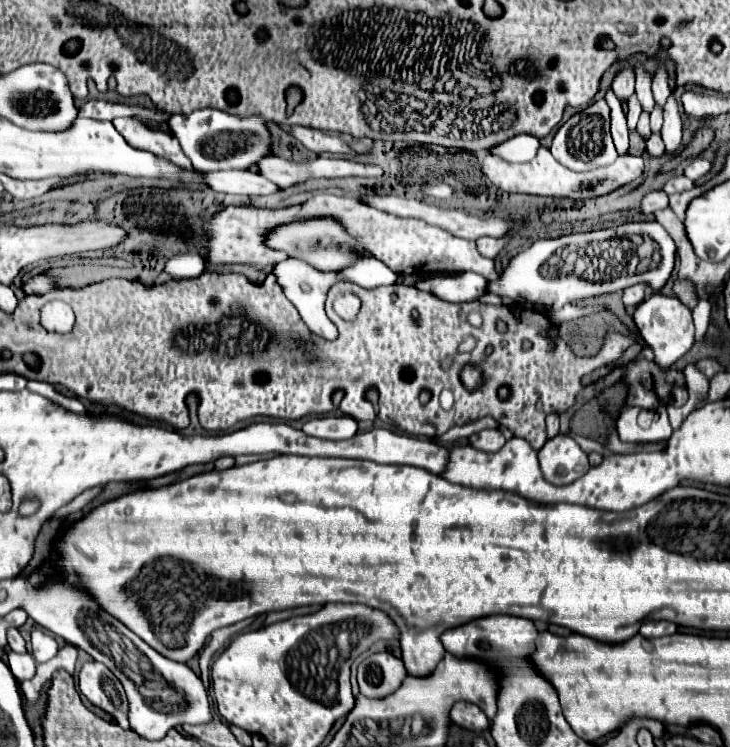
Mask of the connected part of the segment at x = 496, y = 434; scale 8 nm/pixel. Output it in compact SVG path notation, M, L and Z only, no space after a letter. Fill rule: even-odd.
M483 429L475 435L469 437L469 443L481 451L487 451L487 453L495 453L499 451L503 445L505 445L505 437L499 429Z

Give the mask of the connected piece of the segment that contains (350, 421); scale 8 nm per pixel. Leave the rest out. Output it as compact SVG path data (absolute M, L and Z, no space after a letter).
M315 417L303 425L303 431L319 439L351 439L357 433L357 421L353 417Z

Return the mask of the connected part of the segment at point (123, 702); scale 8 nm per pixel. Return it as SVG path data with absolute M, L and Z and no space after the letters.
M97 661L85 663L79 677L81 693L99 709L103 709L121 728L130 729L127 719L127 697L121 681Z

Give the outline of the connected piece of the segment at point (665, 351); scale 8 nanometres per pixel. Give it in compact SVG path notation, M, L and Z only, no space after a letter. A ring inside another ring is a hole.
M661 293L649 295L633 313L633 321L639 329L639 335L643 341L653 349L655 353L655 363L659 369L669 371L677 359L681 359L695 343L695 327L693 327L693 317L691 309L683 305L677 297L667 297Z

